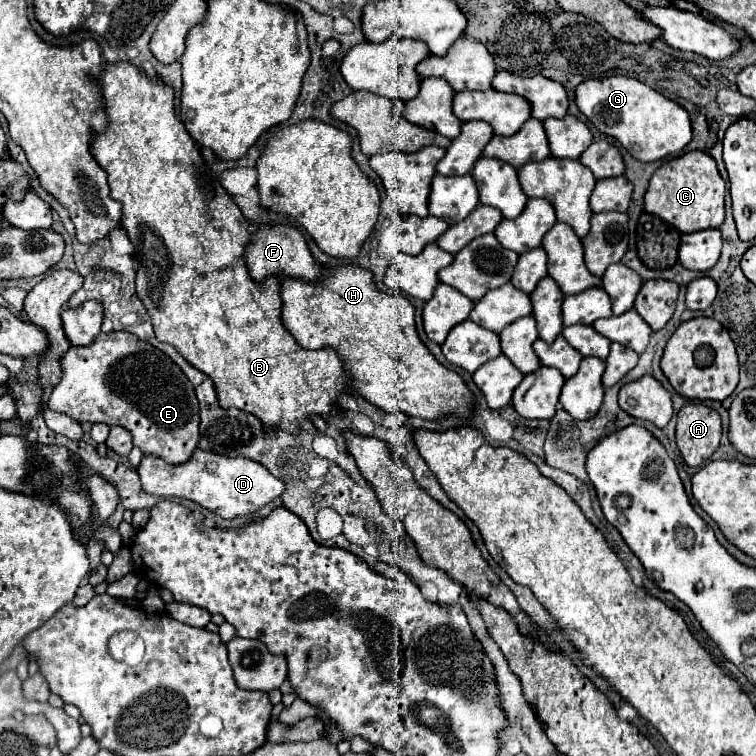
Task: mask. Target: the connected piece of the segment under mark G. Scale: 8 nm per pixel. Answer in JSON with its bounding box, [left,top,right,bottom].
[576,77,692,163]

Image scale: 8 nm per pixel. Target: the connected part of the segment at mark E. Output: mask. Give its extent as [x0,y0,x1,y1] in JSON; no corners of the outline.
[48,331,198,463]

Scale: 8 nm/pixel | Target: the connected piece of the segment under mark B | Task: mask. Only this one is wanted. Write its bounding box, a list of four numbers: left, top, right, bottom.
[90,63,348,431]

